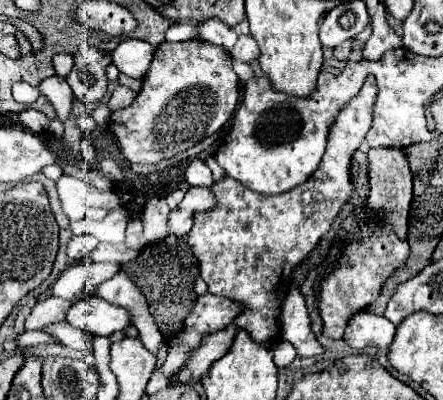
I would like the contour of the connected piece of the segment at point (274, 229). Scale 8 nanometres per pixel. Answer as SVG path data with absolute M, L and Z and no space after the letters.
M369 76L359 96L344 106L329 128L323 162L305 184L277 196L253 192L229 176L213 184L217 206L211 212L195 216L195 224L189 232L189 246L201 262L201 278L207 282L209 292L241 302L245 312L225 330L203 338L201 346L191 352L187 366L175 376L177 382L187 384L201 380L213 360L219 360L231 348L237 328L247 330L255 342L275 342L281 338L279 312L289 290L289 282L285 280L289 280L293 266L297 266L315 248L321 236L329 232L341 206L353 194L349 162L371 128L377 92L377 84Z

